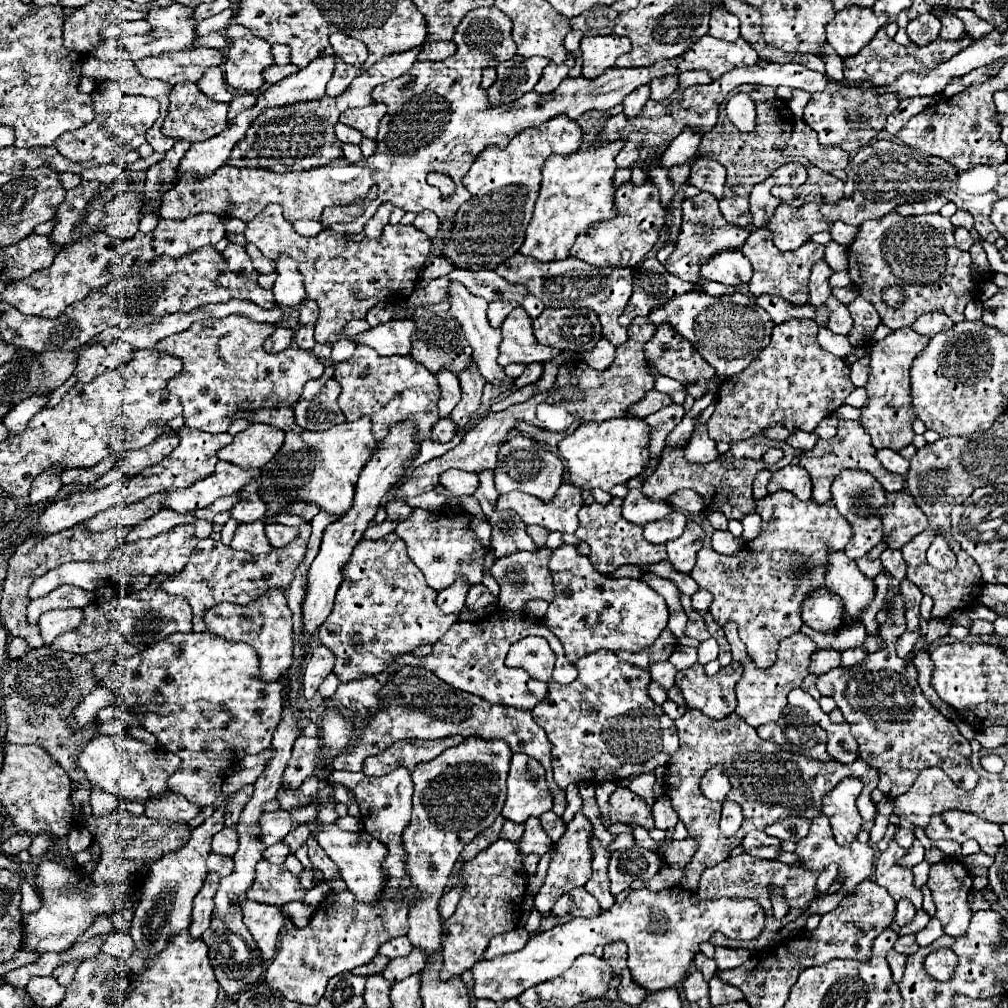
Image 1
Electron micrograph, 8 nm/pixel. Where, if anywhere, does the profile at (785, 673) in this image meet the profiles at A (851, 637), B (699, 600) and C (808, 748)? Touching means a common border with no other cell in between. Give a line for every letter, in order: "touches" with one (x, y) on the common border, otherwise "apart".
A: touches (810, 639)
B: apart
C: touches (773, 721)

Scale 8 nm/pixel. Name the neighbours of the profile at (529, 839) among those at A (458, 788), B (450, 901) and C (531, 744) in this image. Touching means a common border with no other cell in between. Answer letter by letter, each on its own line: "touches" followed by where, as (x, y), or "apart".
A: apart
B: apart
C: apart

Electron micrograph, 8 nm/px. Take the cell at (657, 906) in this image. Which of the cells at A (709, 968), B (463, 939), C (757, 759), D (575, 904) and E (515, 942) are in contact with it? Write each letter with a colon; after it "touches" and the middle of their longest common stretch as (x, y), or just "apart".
A: touches (694, 958)
B: touches (475, 963)
C: touches (686, 888)
D: touches (587, 917)
E: touches (509, 953)

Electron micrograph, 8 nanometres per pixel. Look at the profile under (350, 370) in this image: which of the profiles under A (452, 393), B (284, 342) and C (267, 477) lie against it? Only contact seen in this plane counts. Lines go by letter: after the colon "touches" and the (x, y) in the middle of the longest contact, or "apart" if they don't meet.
A: touches (439, 396)
B: apart
C: touches (370, 428)

